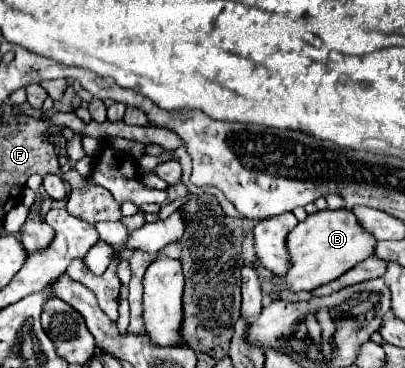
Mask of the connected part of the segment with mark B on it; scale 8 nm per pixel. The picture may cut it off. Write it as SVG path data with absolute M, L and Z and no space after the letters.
M324 209L308 215L306 221L298 223L296 229L288 235L288 251L292 257L292 269L288 271L286 279L274 277L278 287L290 291L312 291L320 285L326 285L346 271L350 271L356 263L362 263L370 255L374 255L374 235L360 227L356 215L350 209Z

